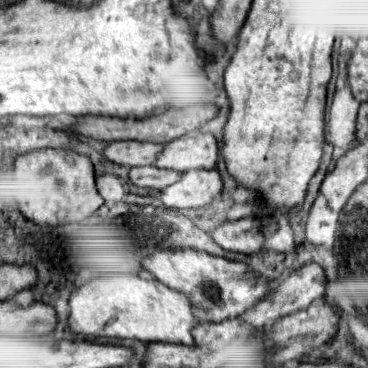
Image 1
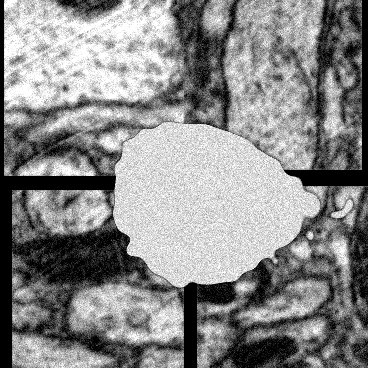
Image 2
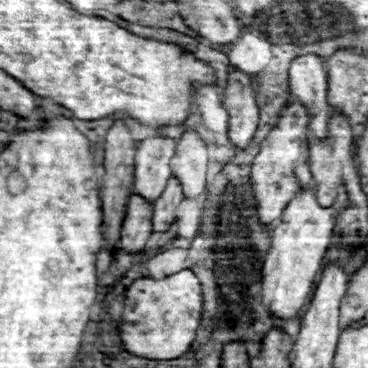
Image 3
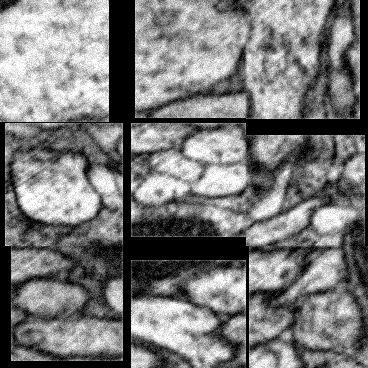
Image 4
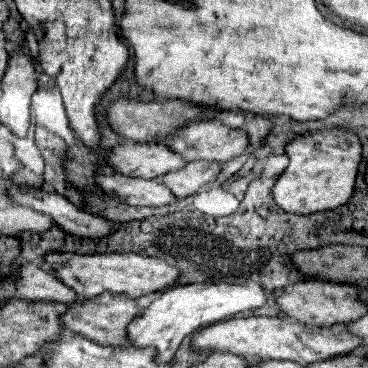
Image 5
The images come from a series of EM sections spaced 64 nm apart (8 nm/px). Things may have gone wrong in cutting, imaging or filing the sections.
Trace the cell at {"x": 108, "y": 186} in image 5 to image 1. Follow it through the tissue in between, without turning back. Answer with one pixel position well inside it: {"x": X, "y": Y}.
{"x": 194, "y": 189}

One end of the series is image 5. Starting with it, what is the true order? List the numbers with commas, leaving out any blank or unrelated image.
5, 4, 3, 1, 2

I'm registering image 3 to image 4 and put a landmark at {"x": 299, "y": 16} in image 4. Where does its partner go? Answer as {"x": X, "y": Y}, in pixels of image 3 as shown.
{"x": 52, "y": 33}

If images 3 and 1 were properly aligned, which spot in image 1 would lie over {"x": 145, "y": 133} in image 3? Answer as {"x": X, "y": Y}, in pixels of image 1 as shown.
{"x": 223, "y": 133}

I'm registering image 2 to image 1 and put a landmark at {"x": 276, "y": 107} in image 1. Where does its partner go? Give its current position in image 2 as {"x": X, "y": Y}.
{"x": 273, "y": 93}

